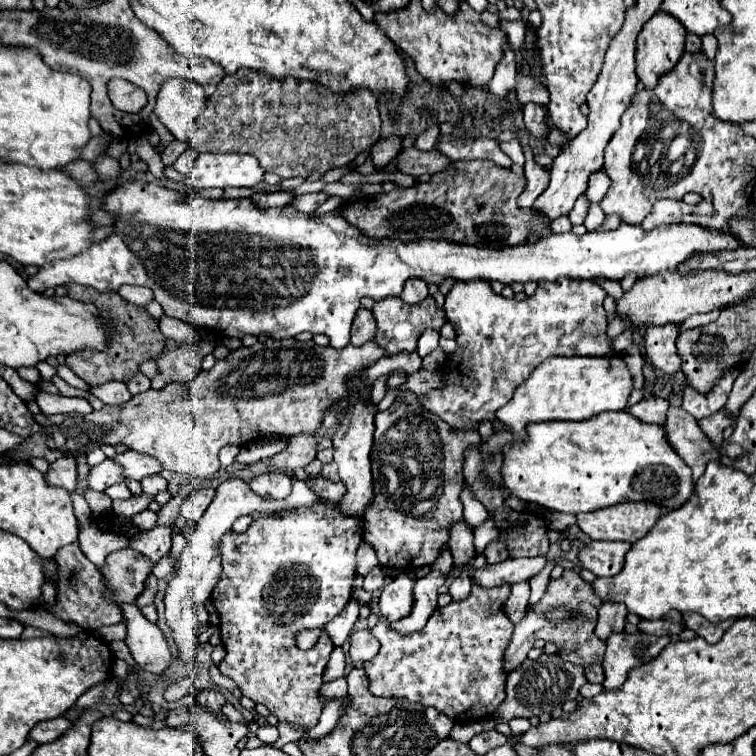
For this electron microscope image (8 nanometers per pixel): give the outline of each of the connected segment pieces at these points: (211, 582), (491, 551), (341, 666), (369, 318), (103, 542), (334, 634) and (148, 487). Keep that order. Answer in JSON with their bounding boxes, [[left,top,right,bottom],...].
[[165,479,319,665],[483,541,509,563],[323,647,345,682],[351,309,377,345],[71,493,131,565],[327,597,359,645],[141,475,167,497]]

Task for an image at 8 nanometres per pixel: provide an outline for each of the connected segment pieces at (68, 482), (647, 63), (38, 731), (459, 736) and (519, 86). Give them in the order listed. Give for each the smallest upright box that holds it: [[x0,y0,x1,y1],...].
[[45,457,77,491],[637,11,687,87],[29,717,73,745],[451,719,496,743],[516,60,549,105]]

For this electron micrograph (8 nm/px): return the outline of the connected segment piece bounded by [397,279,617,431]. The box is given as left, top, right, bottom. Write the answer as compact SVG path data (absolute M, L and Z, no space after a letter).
M557 279L557 283L537 285L533 297L517 301L493 293L489 283L457 281L445 297L445 315L457 333L457 349L441 365L445 385L425 395L401 391L397 401L421 405L453 429L477 431L483 421L495 421L495 411L511 399L513 389L543 359L553 355L617 357L613 339L607 335L609 323L603 309L607 293L597 281Z

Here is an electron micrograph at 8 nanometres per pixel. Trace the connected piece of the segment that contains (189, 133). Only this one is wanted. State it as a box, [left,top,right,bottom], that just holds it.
[155,77,205,143]

